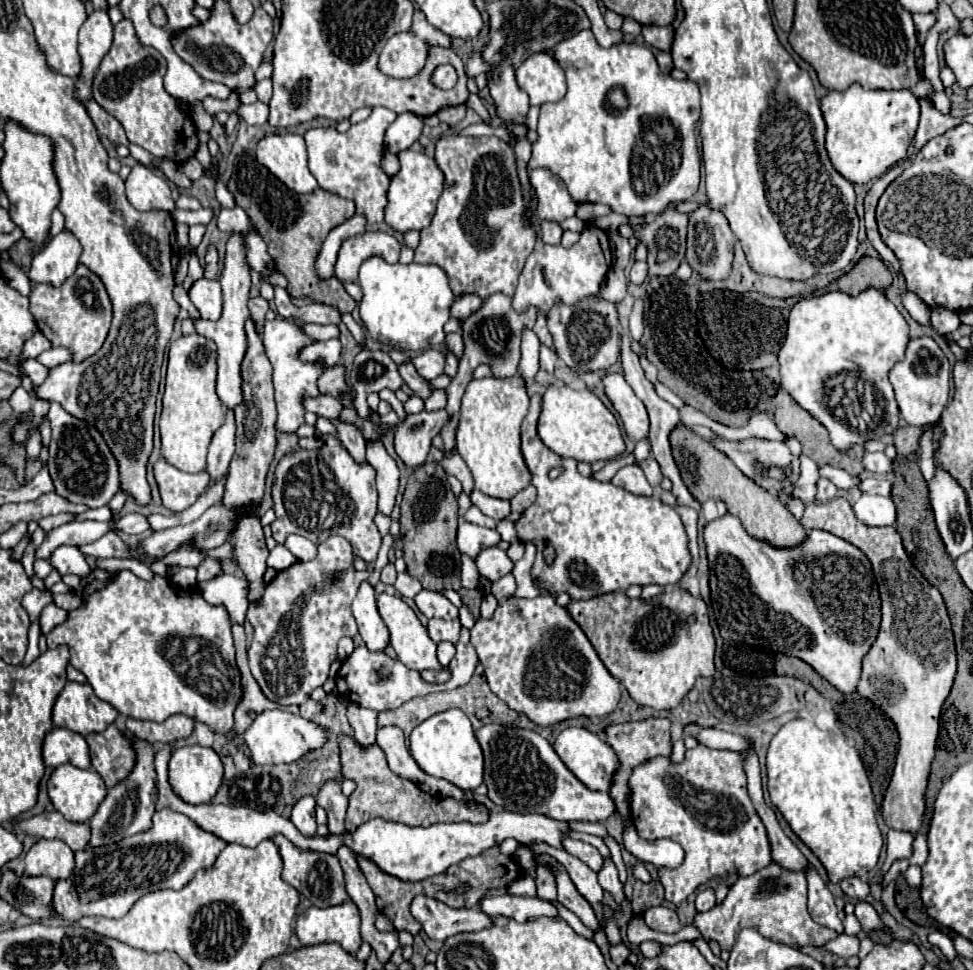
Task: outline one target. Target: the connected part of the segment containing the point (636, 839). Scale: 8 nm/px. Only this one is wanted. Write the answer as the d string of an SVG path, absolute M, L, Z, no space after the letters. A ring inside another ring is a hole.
M627 819L627 825L623 827L623 847L639 861L653 863L655 867L679 867L685 853L679 843L671 839L657 839L657 841L645 841L637 835L635 825L631 819Z

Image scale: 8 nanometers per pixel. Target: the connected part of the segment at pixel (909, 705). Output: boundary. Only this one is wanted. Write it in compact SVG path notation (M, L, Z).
M835 497L823 505L807 505L801 525L833 533L857 549L861 549L873 565L873 575L881 597L879 633L861 661L861 679L857 693L879 705L893 721L899 733L899 751L887 785L881 809L883 819L891 829L915 833L923 823L925 787L935 743L939 735L939 715L947 699L957 661L951 623L943 605L941 593L915 569L901 545L901 535L895 527L863 527L847 499Z

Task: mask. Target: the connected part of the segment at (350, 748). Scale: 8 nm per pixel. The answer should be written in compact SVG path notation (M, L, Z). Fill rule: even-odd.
M341 733L339 735L339 749L341 749L341 771L343 779L355 781L355 791L349 797L349 809L345 827L347 831L355 831L355 827L363 825L367 819L383 817L387 821L405 823L405 825L431 825L439 821L469 821L469 823L485 823L489 817L489 811L485 807L467 807L463 803L457 803L455 799L441 799L425 793L419 785L415 785L409 779L397 777L389 767L385 753L377 743L363 747L359 745L351 735Z

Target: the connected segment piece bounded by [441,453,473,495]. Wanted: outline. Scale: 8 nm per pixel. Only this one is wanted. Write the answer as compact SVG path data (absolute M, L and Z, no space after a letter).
M455 453L451 459L443 459L441 465L447 469L449 475L455 475L461 483L463 483L463 493L465 495L471 495L473 493L473 477L471 477L471 471L469 467L465 465L465 461Z

